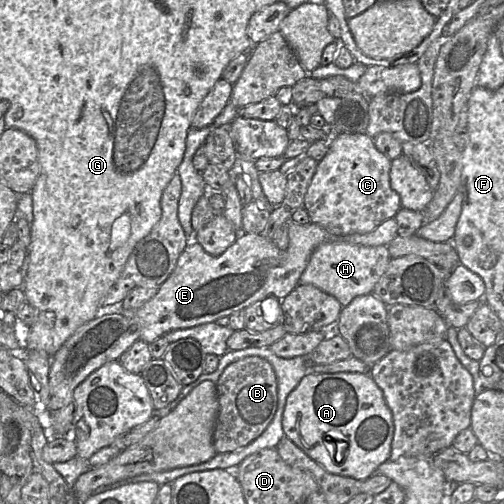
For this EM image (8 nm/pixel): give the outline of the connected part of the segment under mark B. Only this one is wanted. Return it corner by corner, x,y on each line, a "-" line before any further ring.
249,356
228,365
217,381
219,412
213,433
217,453
244,448
272,422
278,406
278,382
272,365
259,356

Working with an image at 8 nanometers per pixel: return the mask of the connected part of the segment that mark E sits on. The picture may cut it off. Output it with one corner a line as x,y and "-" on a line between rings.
292,218
291,221
286,250
279,249
273,239
263,234
245,232
241,232
234,244
219,256
207,253
198,242
187,245
174,271
159,287
157,294
142,307
136,310
121,308
120,313
136,320
140,327
140,340
150,344
173,330
229,317
266,297
284,299
299,285
313,251
322,243
343,240
363,246
388,246
399,235
395,218
388,219
372,232
346,236
333,236
315,223
300,225

